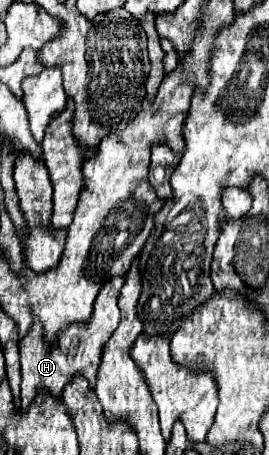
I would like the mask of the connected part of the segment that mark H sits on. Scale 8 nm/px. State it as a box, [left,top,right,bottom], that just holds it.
[20,274,124,412]

